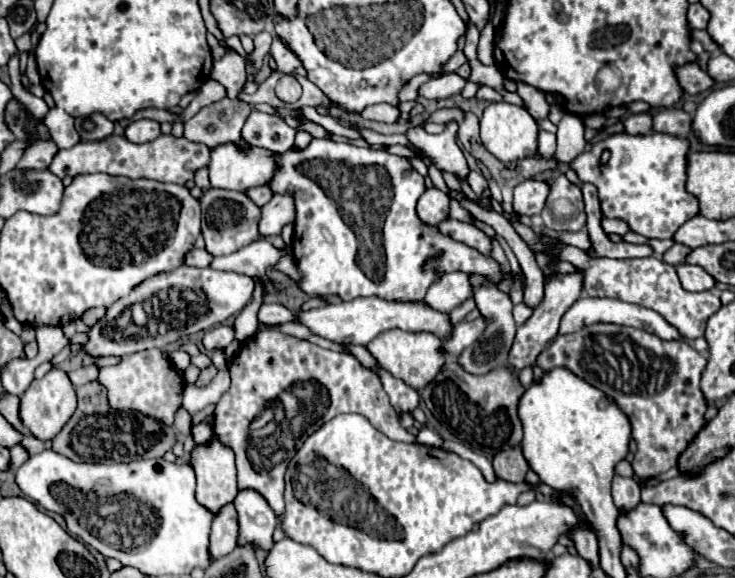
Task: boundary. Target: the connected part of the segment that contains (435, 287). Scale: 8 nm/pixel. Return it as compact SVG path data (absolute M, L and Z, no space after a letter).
M451 272L431 284L425 296L425 302L443 314L449 314L461 302L465 302L467 298L473 298L473 292L475 290L469 284L469 274Z

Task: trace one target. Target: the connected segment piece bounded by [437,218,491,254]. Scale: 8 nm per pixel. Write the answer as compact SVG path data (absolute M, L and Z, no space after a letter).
M447 218L441 224L437 224L437 228L441 234L445 234L457 242L463 242L471 248L477 248L481 254L489 254L489 250L491 250L491 238L483 230L479 230L477 226Z

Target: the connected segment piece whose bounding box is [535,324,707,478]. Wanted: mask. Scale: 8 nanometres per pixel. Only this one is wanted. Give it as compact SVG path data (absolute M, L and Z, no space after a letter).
M591 324L573 334L557 334L535 360L535 366L539 366L543 372L549 372L553 366L569 368L575 376L581 376L581 380L599 388L611 402L621 408L621 412L625 412L631 422L631 436L637 444L633 466L635 474L641 478L653 478L677 466L679 454L705 426L703 414L707 410L707 402L699 390L705 364L707 360L685 340L661 340L645 330L617 324Z

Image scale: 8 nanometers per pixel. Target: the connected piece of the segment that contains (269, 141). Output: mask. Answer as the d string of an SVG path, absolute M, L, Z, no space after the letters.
M253 110L241 130L241 138L251 146L261 146L277 154L287 152L293 146L297 130L287 126L283 118Z

